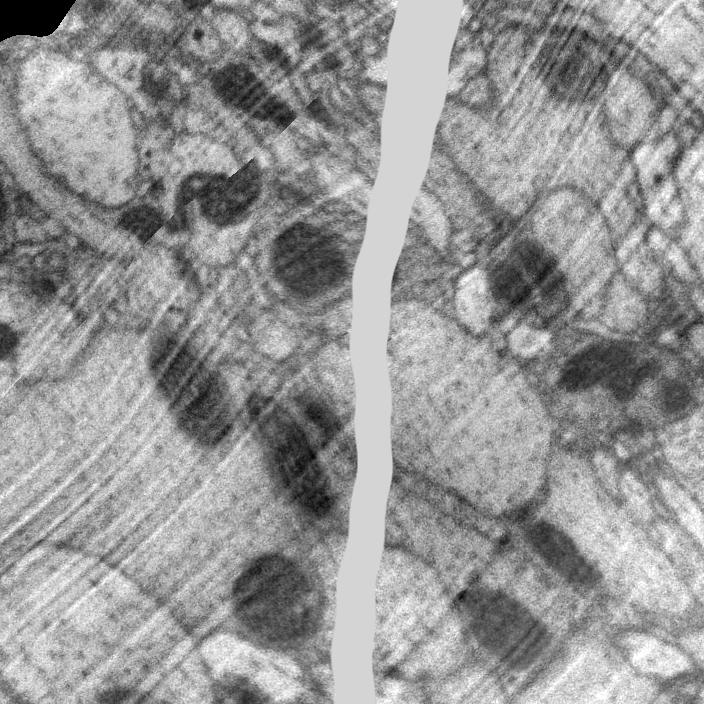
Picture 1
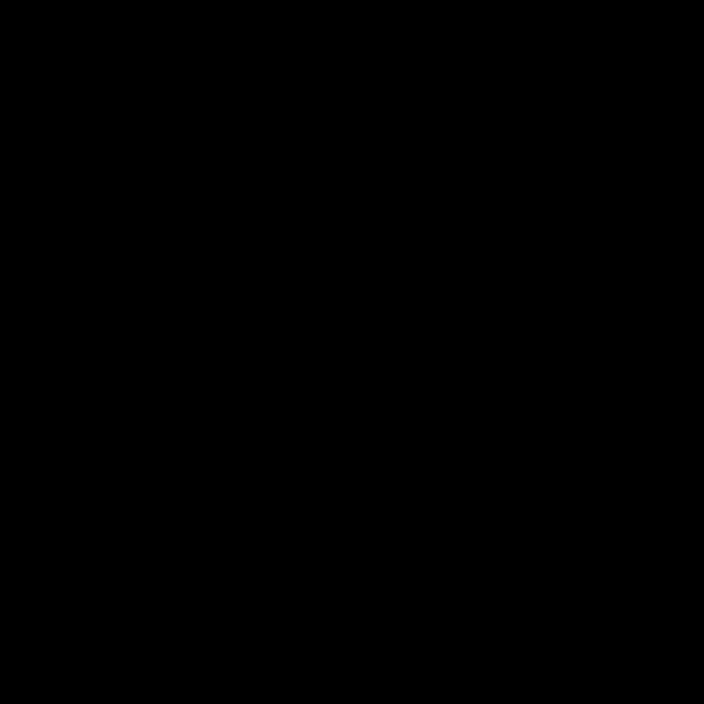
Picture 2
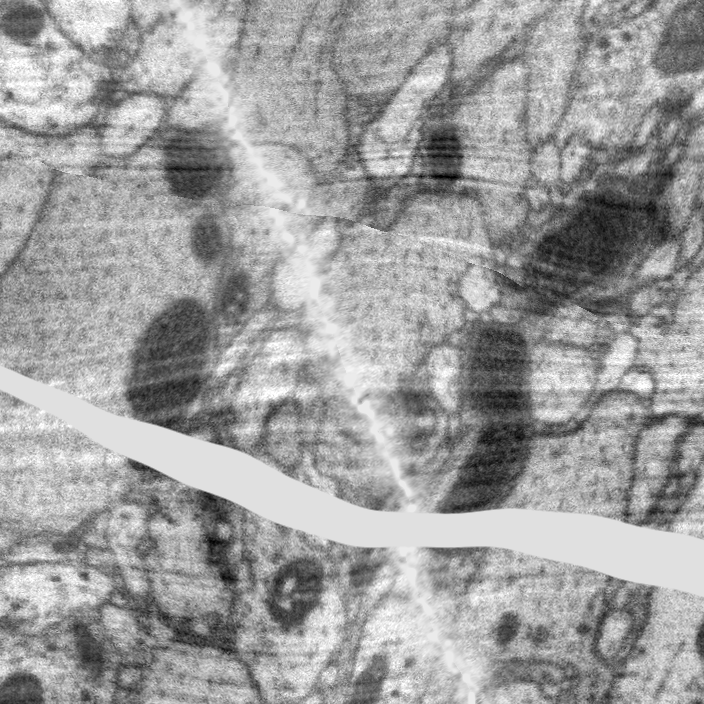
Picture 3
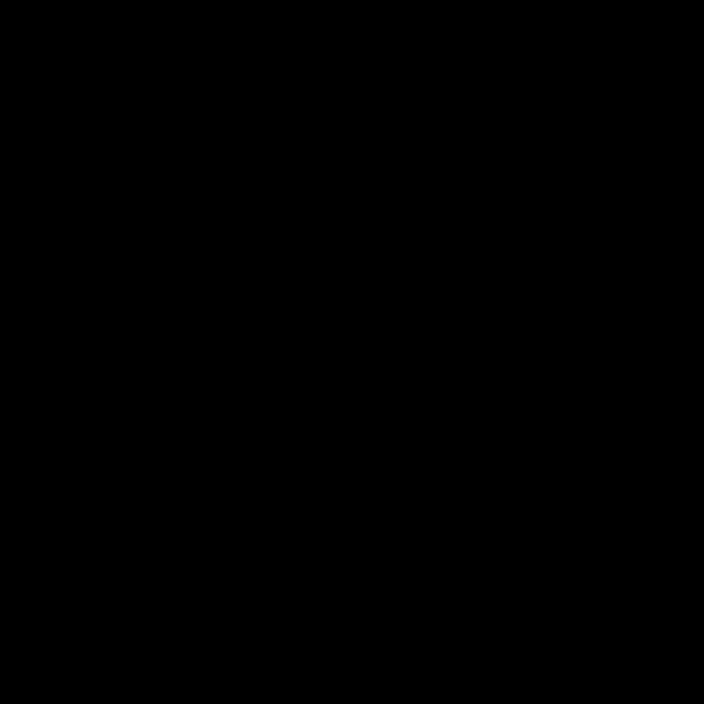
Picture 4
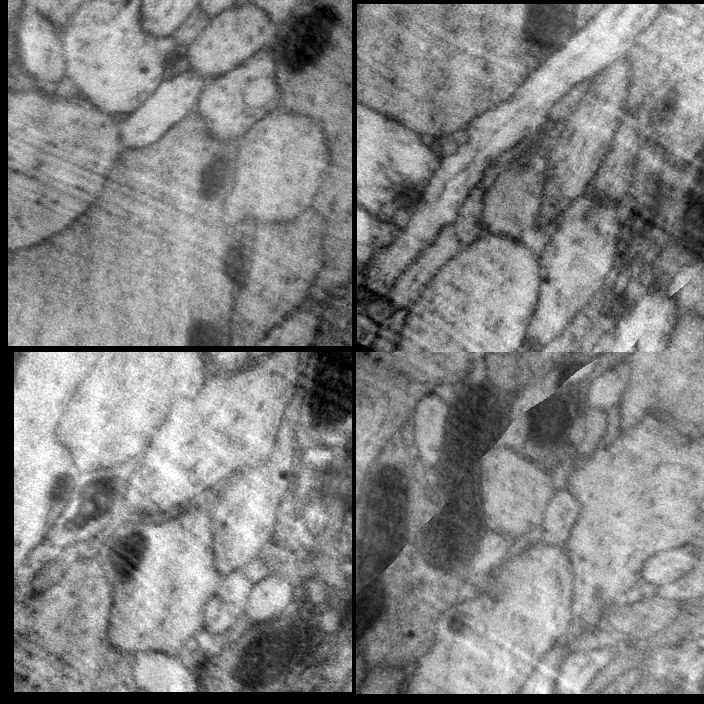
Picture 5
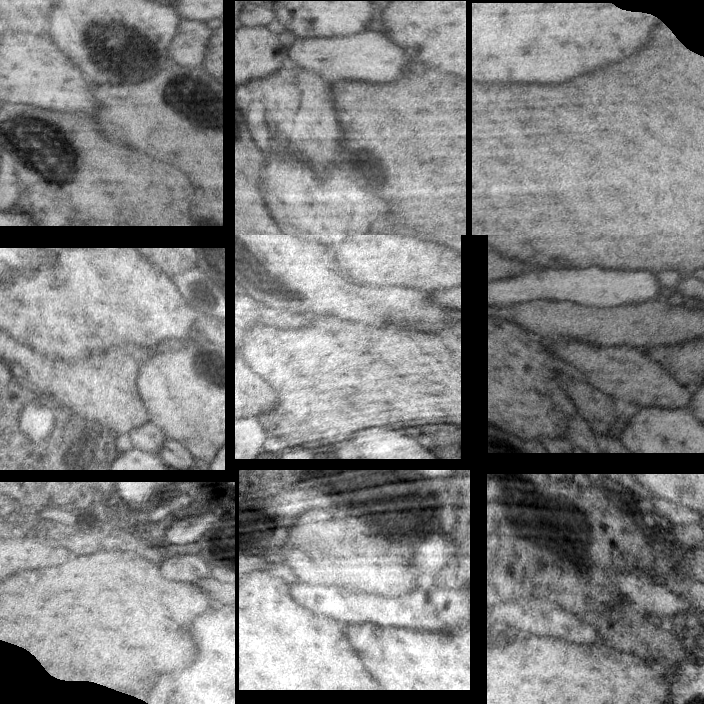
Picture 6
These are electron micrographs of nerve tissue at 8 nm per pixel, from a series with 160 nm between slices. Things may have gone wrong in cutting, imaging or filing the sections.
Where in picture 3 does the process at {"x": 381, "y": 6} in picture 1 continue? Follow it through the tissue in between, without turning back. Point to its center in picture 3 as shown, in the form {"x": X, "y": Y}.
{"x": 615, "y": 626}

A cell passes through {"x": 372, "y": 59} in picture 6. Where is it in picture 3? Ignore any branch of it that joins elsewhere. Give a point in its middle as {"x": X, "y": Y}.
{"x": 128, "y": 123}

